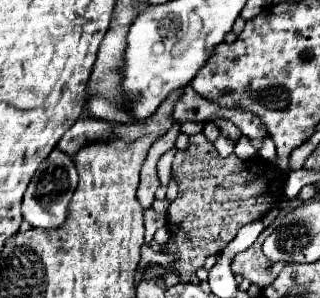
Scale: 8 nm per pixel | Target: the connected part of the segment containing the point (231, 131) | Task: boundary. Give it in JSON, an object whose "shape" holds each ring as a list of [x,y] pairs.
{"shape":[[[212,119],[212,121],[214,121],[220,129],[224,129],[224,131],[226,131],[226,135],[228,135],[234,143],[240,139],[240,135],[242,135],[242,133],[240,133],[240,129],[238,129],[238,127],[234,127],[230,121],[224,121],[224,119]]]}

